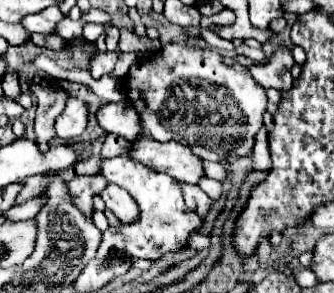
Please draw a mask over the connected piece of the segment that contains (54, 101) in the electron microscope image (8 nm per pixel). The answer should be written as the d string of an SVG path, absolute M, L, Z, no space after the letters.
M31 83L29 92L37 97L37 112L34 120L35 142L41 145L41 149L47 149L47 141L55 137L55 119L65 109L65 101L69 93L61 83L45 85L45 87Z

